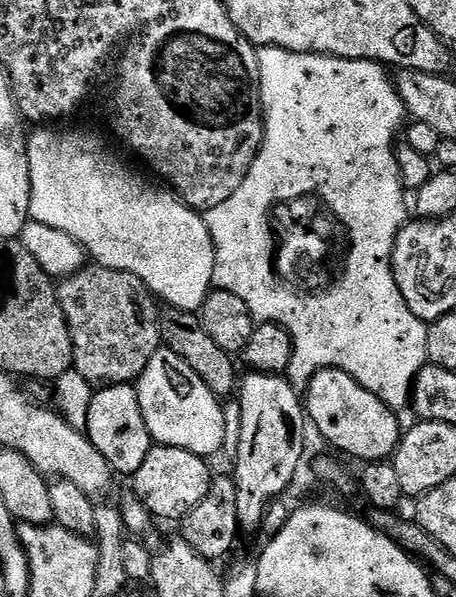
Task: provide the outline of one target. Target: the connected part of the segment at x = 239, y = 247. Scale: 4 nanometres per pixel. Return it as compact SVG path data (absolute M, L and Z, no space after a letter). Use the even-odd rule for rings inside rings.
M277 46L263 47L259 51L259 56L260 104L264 112L264 144L260 147L254 164L250 164L250 172L246 172L246 180L242 180L238 192L234 192L234 196L230 196L230 200L218 204L218 208L207 211L203 215L203 220L208 226L212 243L216 249L216 267L214 268L212 285L215 289L234 292L234 296L239 296L246 303L246 308L250 308L252 318L258 324L273 322L279 326L286 326L293 336L300 336L303 330L320 330L316 334L316 359L308 366L307 373L309 375L317 374L320 370L344 369L350 376L354 376L354 380L358 380L360 386L374 392L374 396L378 396L378 400L382 400L382 404L386 404L391 410L397 412L407 411L410 406L412 382L418 376L422 367L429 365L430 362L430 326L429 323L424 322L418 316L414 316L414 312L410 312L406 300L402 300L402 292L398 292L398 284L394 280L394 272L392 271L394 240L410 218L410 206L409 203L408 206L404 203L406 191L403 182L400 181L400 169L394 149L398 141L396 133L400 129L401 133L406 126L406 111L402 104L402 96L398 96L393 75L379 62L367 62L366 60L354 60L353 58L332 58L329 54L295 54ZM305 191L317 191L319 195L335 201L337 213L341 213L340 218L350 232L350 239L348 240L350 250L346 252L346 256L342 256L344 254L342 250L340 252L332 250L332 258L328 262L328 274L324 274L324 278L320 278L320 280L314 280L314 286L304 290L304 294L312 294L312 296L302 296L299 299L295 292L290 292L289 289L285 289L284 286L279 285L273 279L278 257L278 252L274 248L274 240L277 235L271 234L268 230L268 206L272 206L272 202L276 202L276 198L288 196L290 192L305 193ZM340 334L344 334L350 349L361 350L368 359L348 358L343 362L342 359L336 358L335 350L340 346Z

